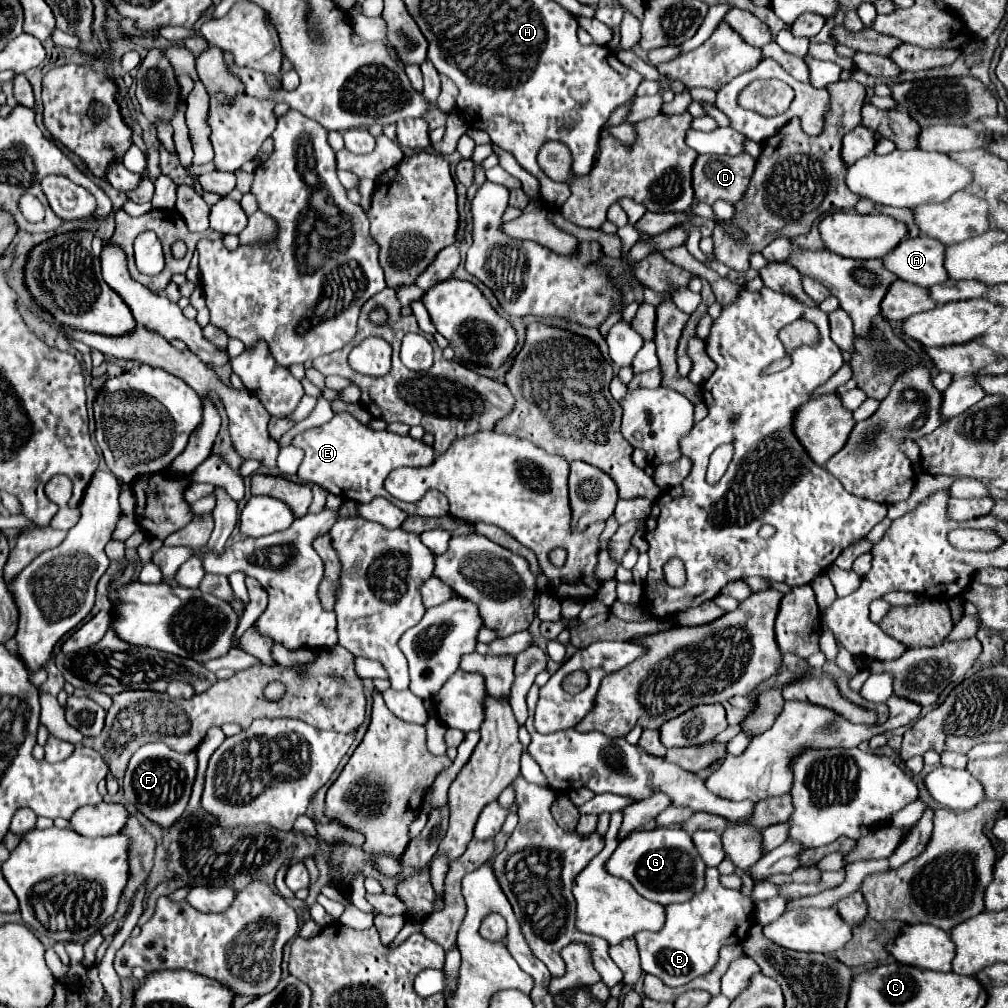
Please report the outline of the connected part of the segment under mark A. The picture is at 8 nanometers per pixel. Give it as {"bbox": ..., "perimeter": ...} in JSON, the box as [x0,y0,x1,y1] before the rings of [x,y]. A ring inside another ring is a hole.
{"bbox":[883,237,949,289],"perimeter":[[[915,237],[901,241],[883,261],[899,279],[929,289],[949,279],[943,265],[945,249],[947,245],[933,237]]]}

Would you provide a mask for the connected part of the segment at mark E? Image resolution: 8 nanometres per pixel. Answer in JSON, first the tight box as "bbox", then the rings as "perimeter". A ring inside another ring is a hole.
{"bbox":[291,413,449,517],"perimeter":[[[339,413],[329,423],[311,427],[297,434],[291,444],[303,449],[305,453],[303,463],[297,469],[297,477],[305,483],[315,483],[341,499],[351,499],[359,503],[369,503],[375,497],[385,497],[409,515],[419,515],[419,517],[449,515],[447,497],[439,491],[429,491],[419,501],[419,507],[417,507],[417,503],[403,503],[393,499],[383,487],[383,481],[387,479],[387,475],[397,467],[427,467],[433,463],[435,451],[423,441],[401,437],[389,431],[371,431],[367,429],[367,425],[359,423],[349,413]]]}

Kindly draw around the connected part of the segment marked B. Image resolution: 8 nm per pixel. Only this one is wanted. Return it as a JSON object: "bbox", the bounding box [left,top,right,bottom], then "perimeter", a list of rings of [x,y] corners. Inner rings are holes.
{"bbox":[635,869,755,987],"perimeter":[[[707,869],[707,885],[697,897],[667,905],[667,921],[661,933],[637,933],[635,941],[641,955],[641,967],[645,973],[659,977],[669,987],[681,987],[691,979],[709,973],[719,961],[719,949],[729,943],[729,939],[745,937],[753,925],[755,903],[741,891],[727,889],[719,881],[719,869]],[[745,923],[745,931],[739,931],[739,925]]]}

